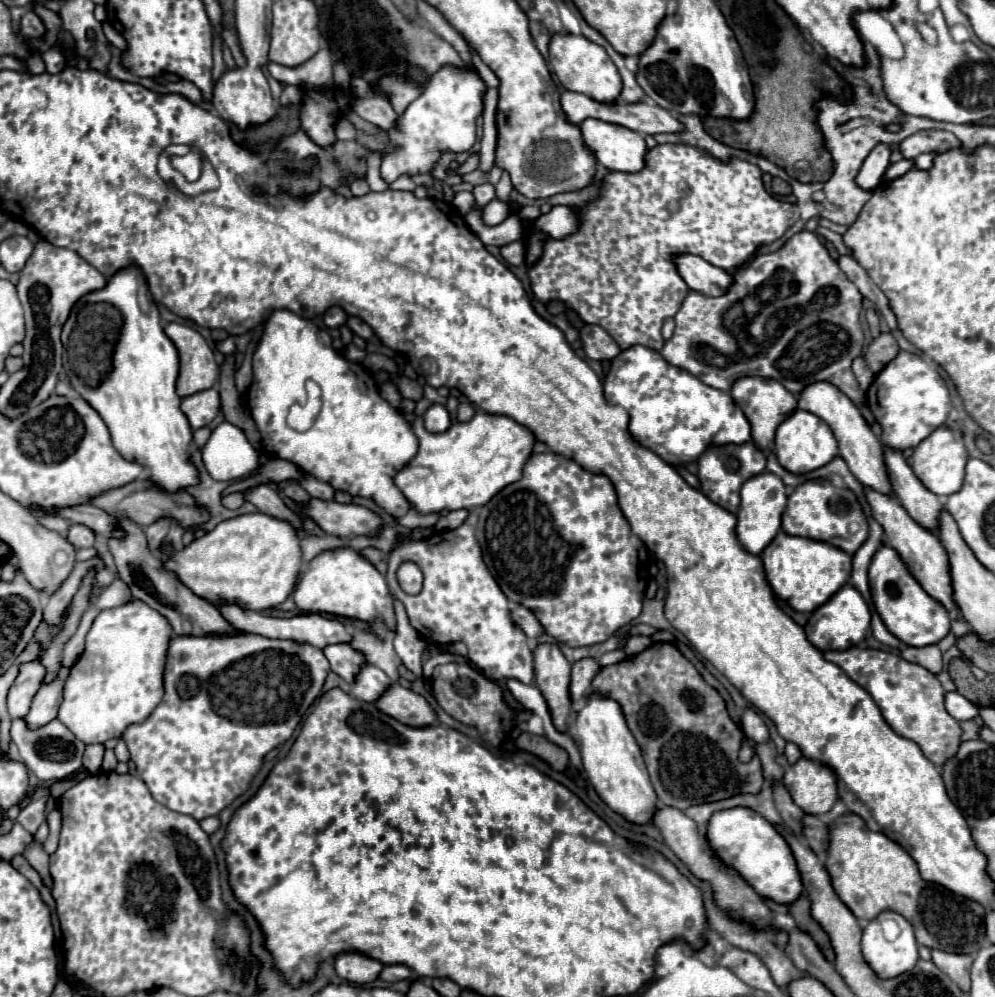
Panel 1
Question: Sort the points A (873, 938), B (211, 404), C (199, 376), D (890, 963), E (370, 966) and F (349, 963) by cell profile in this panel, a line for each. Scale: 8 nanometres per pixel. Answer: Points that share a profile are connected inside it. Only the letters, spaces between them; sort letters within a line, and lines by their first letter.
A D
B
C
E F

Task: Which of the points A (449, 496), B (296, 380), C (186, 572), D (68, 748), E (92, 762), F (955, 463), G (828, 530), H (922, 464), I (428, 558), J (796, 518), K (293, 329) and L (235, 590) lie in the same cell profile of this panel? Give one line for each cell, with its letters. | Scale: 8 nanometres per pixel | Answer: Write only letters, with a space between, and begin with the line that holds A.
A
B K
C L
D
E
F H
G J
I

